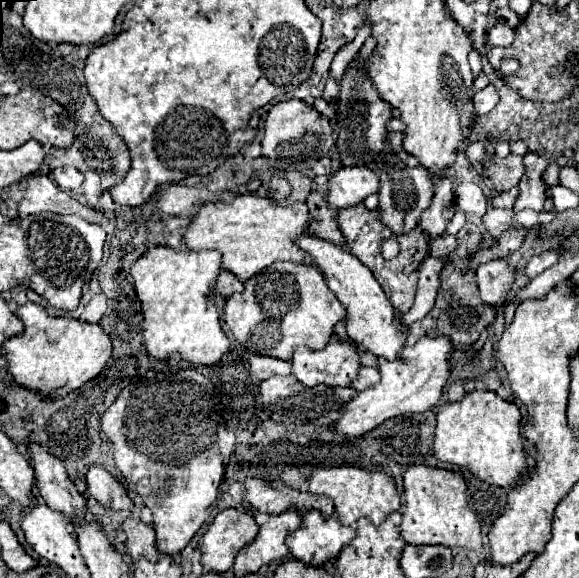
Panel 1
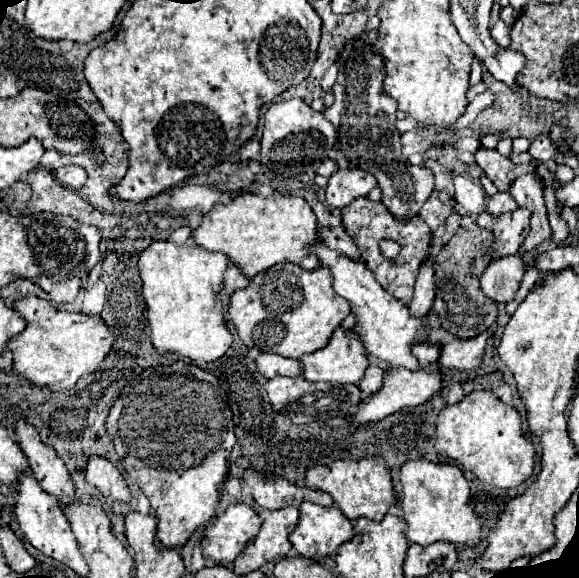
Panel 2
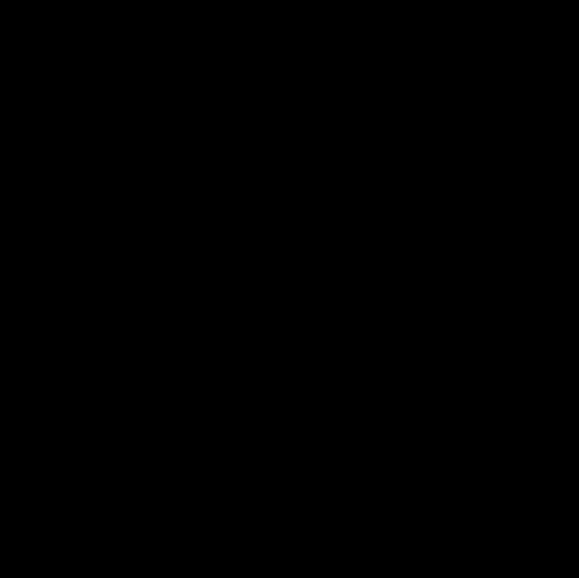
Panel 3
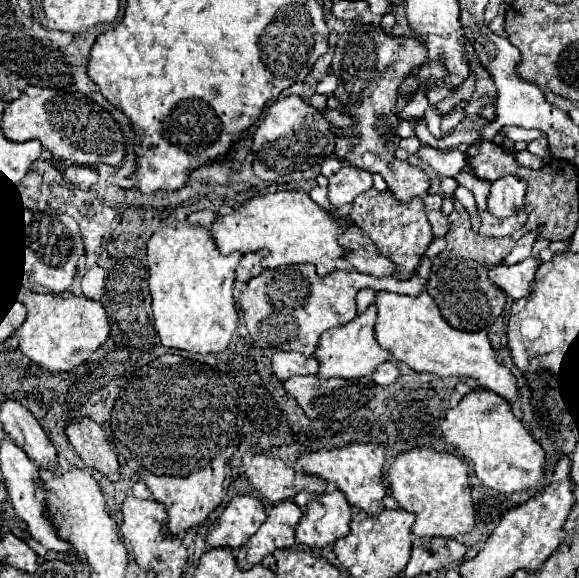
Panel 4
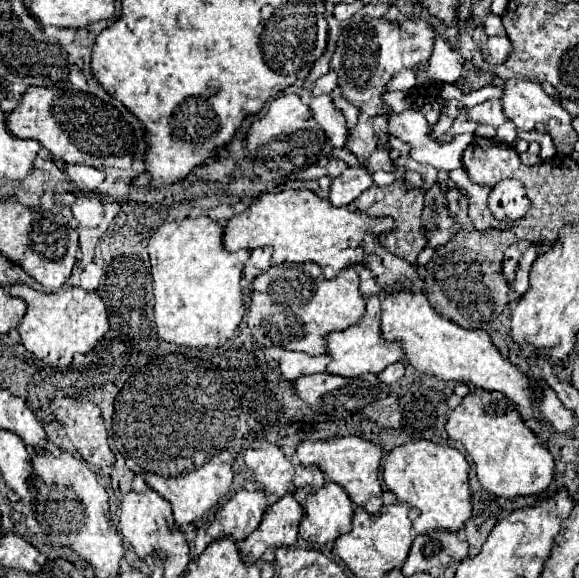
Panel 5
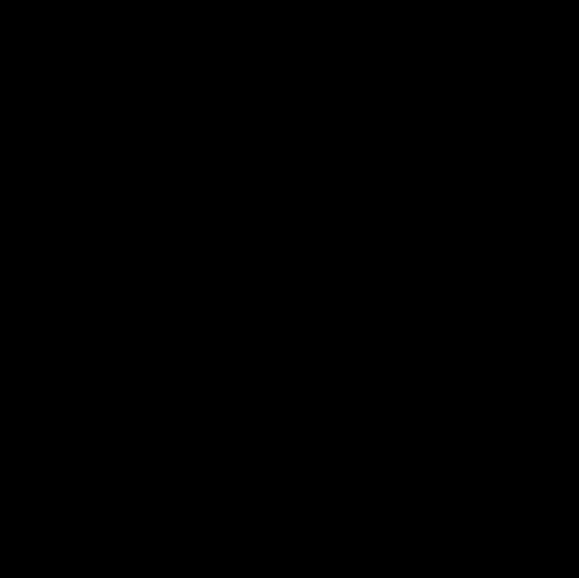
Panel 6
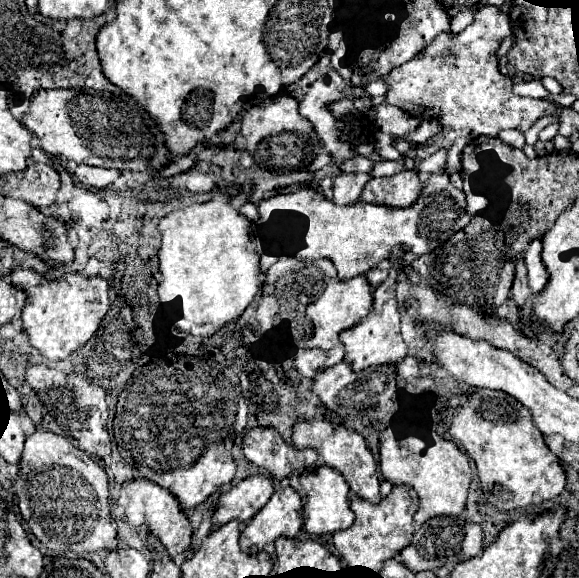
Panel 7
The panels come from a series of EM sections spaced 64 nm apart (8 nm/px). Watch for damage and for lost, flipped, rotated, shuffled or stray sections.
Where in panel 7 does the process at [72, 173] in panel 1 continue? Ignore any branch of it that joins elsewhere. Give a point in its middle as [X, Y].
[91, 177]

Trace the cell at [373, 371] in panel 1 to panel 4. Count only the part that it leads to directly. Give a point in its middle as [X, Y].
[387, 373]

